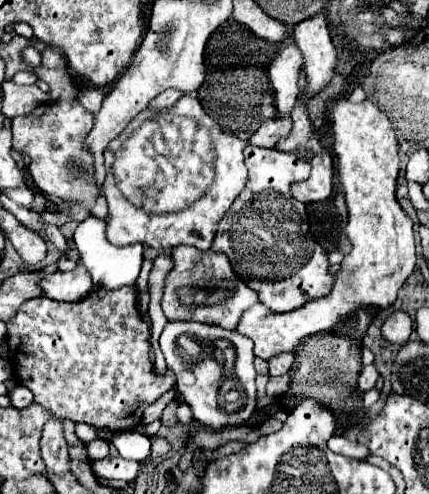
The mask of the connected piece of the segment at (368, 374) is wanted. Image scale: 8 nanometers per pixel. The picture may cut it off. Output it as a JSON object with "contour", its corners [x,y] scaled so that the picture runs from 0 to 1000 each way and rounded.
{"contour":[[[872,737],[848,741],[844,753],[839,753],[839,765],[834,765],[834,789],[839,789],[839,794],[858,794],[862,785],[872,785],[876,769],[881,769],[881,749],[876,749],[876,741],[872,741]]]}

